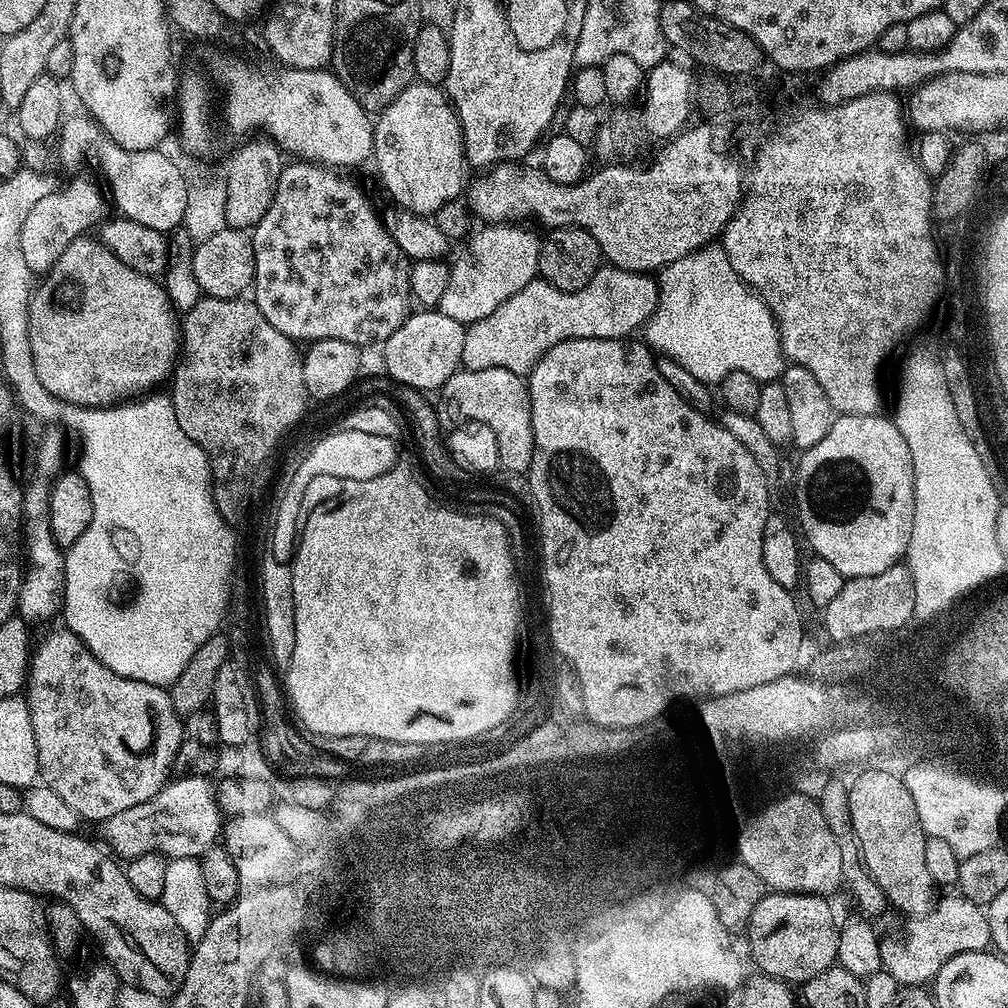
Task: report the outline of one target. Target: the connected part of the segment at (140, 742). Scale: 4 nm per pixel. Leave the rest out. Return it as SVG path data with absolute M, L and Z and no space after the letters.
M63 626L57 628L57 632L50 633L41 644L35 645L28 666L26 699L29 706L30 726L33 727L34 742L37 743L39 779L44 786L54 790L58 797L62 798L63 802L66 802L67 806L77 813L81 821L102 822L106 818L114 818L114 814L118 814L122 810L130 810L130 806L138 799L136 791L140 791L140 794L151 793L165 783L164 775L169 775L169 753L156 752L156 692L158 692L158 688L154 684L128 680L122 674L114 674L114 670L110 670L89 650L82 642L82 638L78 638Z

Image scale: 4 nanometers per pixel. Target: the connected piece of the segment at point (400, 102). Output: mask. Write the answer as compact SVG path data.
M413 82L394 102L390 102L378 113L372 129L372 156L380 171L380 180L392 195L397 209L431 217L446 202L461 199L466 188L466 161L464 158L464 136L460 132L460 120L447 95L435 84Z

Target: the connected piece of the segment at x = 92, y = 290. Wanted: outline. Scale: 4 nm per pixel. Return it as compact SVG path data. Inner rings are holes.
M85 234L74 238L74 242L70 242L70 246L66 246L66 250L62 250L58 262L54 262L54 266L41 280L44 281L41 284L39 281L35 285L32 299L28 304L30 350L34 358L34 374L38 378L38 382L42 382L42 386L46 386L46 390L54 399L60 400L64 404L74 404L78 408L110 408L159 389L156 387L164 379L165 383L173 375L182 351L182 320L178 315L176 305L168 297L168 291L157 277L138 274L138 270L130 270L130 266L126 266L126 262L118 259L99 238Z

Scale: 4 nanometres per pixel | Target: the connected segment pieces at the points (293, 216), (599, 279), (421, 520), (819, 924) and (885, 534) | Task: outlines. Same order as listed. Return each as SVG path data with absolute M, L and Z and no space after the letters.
M292 162L284 166L280 177L276 182L276 188L273 190L273 198L270 202L266 214L254 227L252 232L252 241L254 242L254 262L256 263L256 278L254 281L254 302L262 314L266 314L266 322L274 326L274 330L282 330L292 340L297 342L313 342L322 339L337 339L341 342L348 342L357 346L364 344L383 345L385 340L402 326L404 319L410 315L410 278L408 269L410 261L405 256L398 242L394 242L392 233L387 223L380 221L378 213L372 209L372 204L368 201L368 196L352 180L347 180L344 176L339 176L339 171L333 170L328 166L317 166L311 162Z
M601 266L590 283L577 292L563 292L539 278L531 280L518 294L506 298L494 314L467 325L461 365L470 370L501 368L527 374L546 350L563 340L623 340L631 337L639 324L647 325L657 295L657 283L649 275L615 266Z
M395 466L384 474L379 474L376 478L368 478L366 481L347 482L341 493L336 498L328 502L323 502L320 506L315 506L313 512L306 522L299 529L298 543L295 549L295 555L290 561L291 584L293 586L294 606L294 654L290 662L289 670L283 677L282 684L286 689L286 700L290 705L291 711L298 715L304 716L308 724L312 724L310 730L312 736L345 736L346 734L362 734L364 736L373 736L374 739L384 739L390 742L400 743L426 743L430 745L444 746L444 744L456 744L467 742L474 738L475 735L482 734L483 731L491 730L499 723L505 722L510 718L518 703L518 689L516 690L516 655L518 654L518 644L510 642L508 646L508 632L516 630L516 606L514 602L508 602L508 559L514 555L514 549L508 541L506 530L502 522L488 516L475 517L474 514L468 514L457 508L447 508L447 503L435 500L422 490L418 483L411 478L408 466Z
M769 891L754 906L754 914L750 914L750 922L746 929L748 948L756 959L759 971L765 976L783 980L789 986L803 986L810 978L822 974L827 968L837 963L840 929L838 919L832 913L829 901L822 896L811 896L808 892L777 892Z
M840 414L840 415L837 415L837 416L836 416L836 417L835 417L835 419L833 419L833 422L832 422L832 425L831 425L831 426L830 426L830 430L829 430L829 431L828 431L828 433L827 433L827 434L826 434L826 438L822 438L822 442L818 442L818 446L810 446L810 447L809 447L809 448L805 448L805 449L803 449L803 451L801 451L801 452L800 452L800 453L799 453L799 455L800 455L800 461L798 461L798 462L797 462L797 464L796 464L796 516L797 516L797 518L798 518L798 519L800 519L800 528L801 528L801 529L800 529L800 528L799 528L799 531L800 531L800 532L801 532L801 533L802 533L802 536L803 536L803 532L802 532L802 531L804 531L804 536L805 536L805 537L804 537L804 536L803 536L803 539L804 539L804 540L805 540L805 541L806 541L806 544L807 544L807 540L806 540L806 539L808 539L808 544L809 544L809 546L810 546L810 547L812 547L812 548L813 548L813 549L812 549L812 550L811 550L811 551L812 551L812 552L813 552L813 553L815 553L815 555L818 555L818 556L821 556L821 558L823 558L823 559L824 559L824 560L825 560L825 561L826 561L826 562L830 562L830 566L834 566L834 570L838 570L838 571L839 571L839 572L841 572L841 574L842 574L842 575L844 575L844 577L845 577L845 578L851 578L851 577L853 577L853 576L873 576L873 575L874 575L874 574L882 574L882 570L890 570L890 569L891 569L891 568L893 568L893 567L894 567L894 566L895 566L895 564L899 564L899 563L901 563L901 560L902 560L902 557L903 557L903 556L904 556L904 555L905 555L905 552L906 552L906 549L907 549L907 547L908 547L908 543L909 543L909 542L910 542L910 534L911 534L911 533L912 533L912 523L913 523L913 522L914 522L914 506L915 506L915 505L916 505L916 491L915 491L915 490L914 490L914 470L913 470L913 469L912 469L912 459L911 459L911 458L910 458L910 450L909 450L909 449L908 449L908 447L907 447L907 446L906 446L906 438L902 438L902 434L901 434L901 433L900 433L900 431L899 431L899 430L898 430L898 426L897 426L897 425L896 425L896 422L895 422L895 419L892 419L892 418L889 418L889 417L888 417L888 420L887 420L887 418L886 418L886 417L884 417L884 414L877 414L877 415L875 415L875 416L845 416L845 415L843 415L843 414Z

